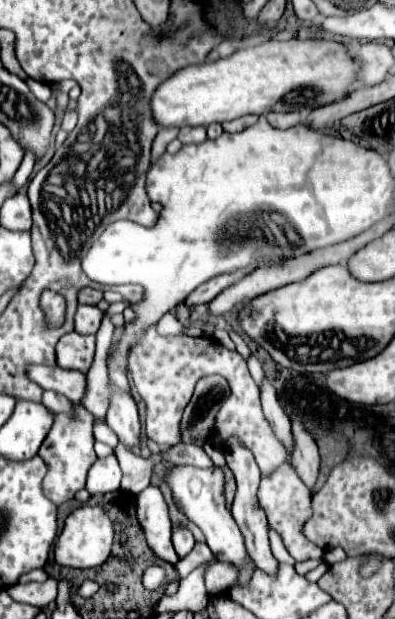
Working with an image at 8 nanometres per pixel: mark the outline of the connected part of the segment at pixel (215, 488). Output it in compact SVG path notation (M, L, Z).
M184 464L182 466L170 466L164 472L164 482L170 488L172 498L180 506L182 514L204 532L206 544L210 546L210 550L216 552L220 556L220 560L240 566L240 578L236 584L248 582L254 574L254 566L252 566L252 560L246 556L248 552L244 550L242 534L240 534L240 530L236 530L236 522L234 522L234 518L226 506L222 468L212 466L212 468L204 470L204 468L196 468L196 466L184 466Z

